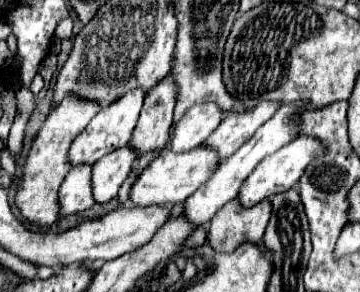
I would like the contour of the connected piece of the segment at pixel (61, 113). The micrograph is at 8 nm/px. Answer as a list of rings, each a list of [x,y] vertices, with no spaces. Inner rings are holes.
[[[72,94],[64,96],[64,100],[50,112],[44,126],[36,134],[16,192],[16,204],[28,222],[38,222],[42,226],[50,226],[52,222],[56,222],[60,214],[60,204],[56,204],[56,196],[64,176],[70,170],[68,148],[72,146],[72,140],[76,140],[76,136],[100,112],[100,106],[96,106],[94,102],[96,100],[80,100],[80,96],[72,96]]]

